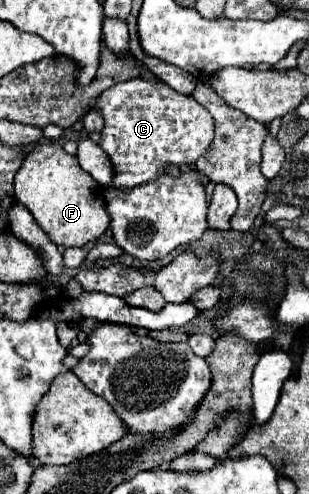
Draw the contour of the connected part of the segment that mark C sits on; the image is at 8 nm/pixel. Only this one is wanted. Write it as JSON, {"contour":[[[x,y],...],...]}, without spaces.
{"contour":[[[131,79],[109,87],[97,97],[95,109],[101,109],[105,127],[99,147],[113,163],[115,177],[105,189],[127,191],[155,181],[171,165],[189,165],[209,149],[213,141],[213,117],[191,95],[181,95],[163,82]]]}

